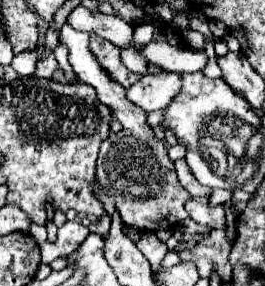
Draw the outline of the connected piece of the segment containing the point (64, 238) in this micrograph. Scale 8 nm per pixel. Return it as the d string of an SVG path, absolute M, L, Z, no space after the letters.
M66 221L64 225L58 227L58 237L54 243L46 241L40 245L42 251L42 263L50 263L54 259L60 257L68 257L70 253L74 253L80 243L88 237L88 227L78 223L78 221Z

